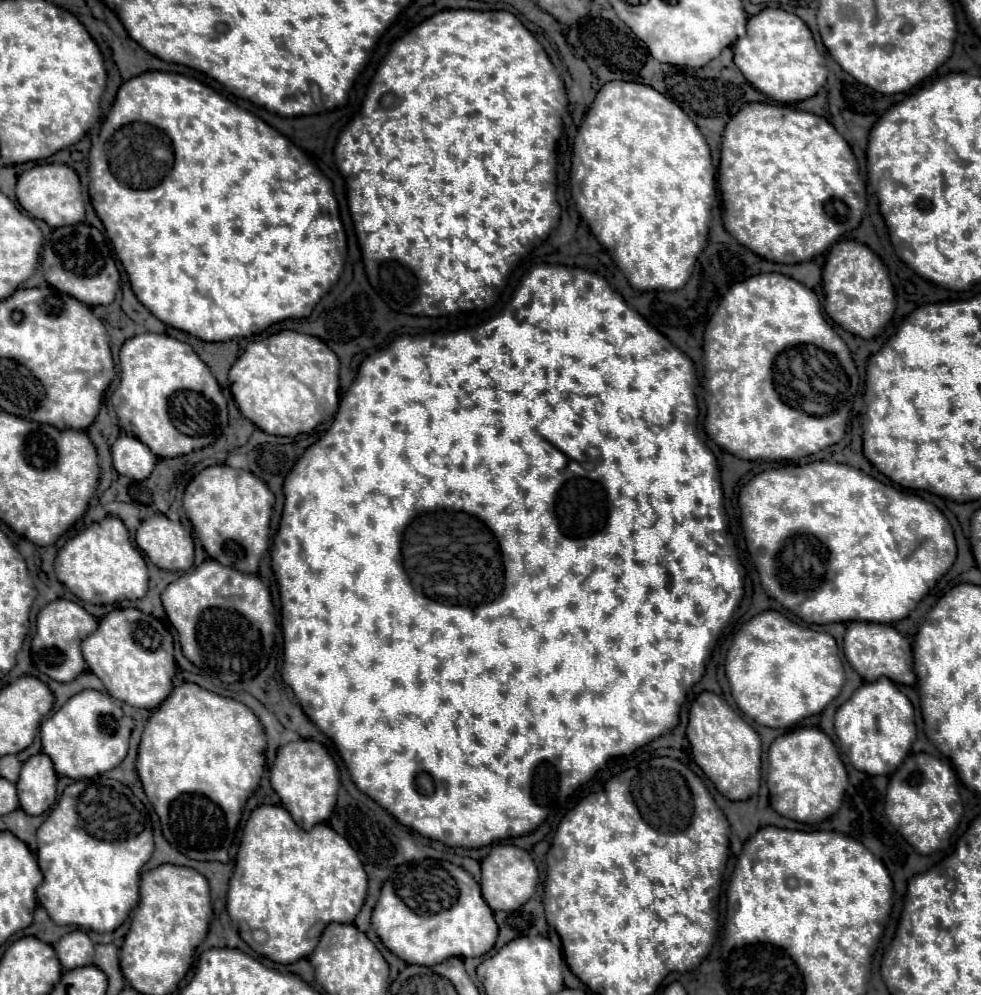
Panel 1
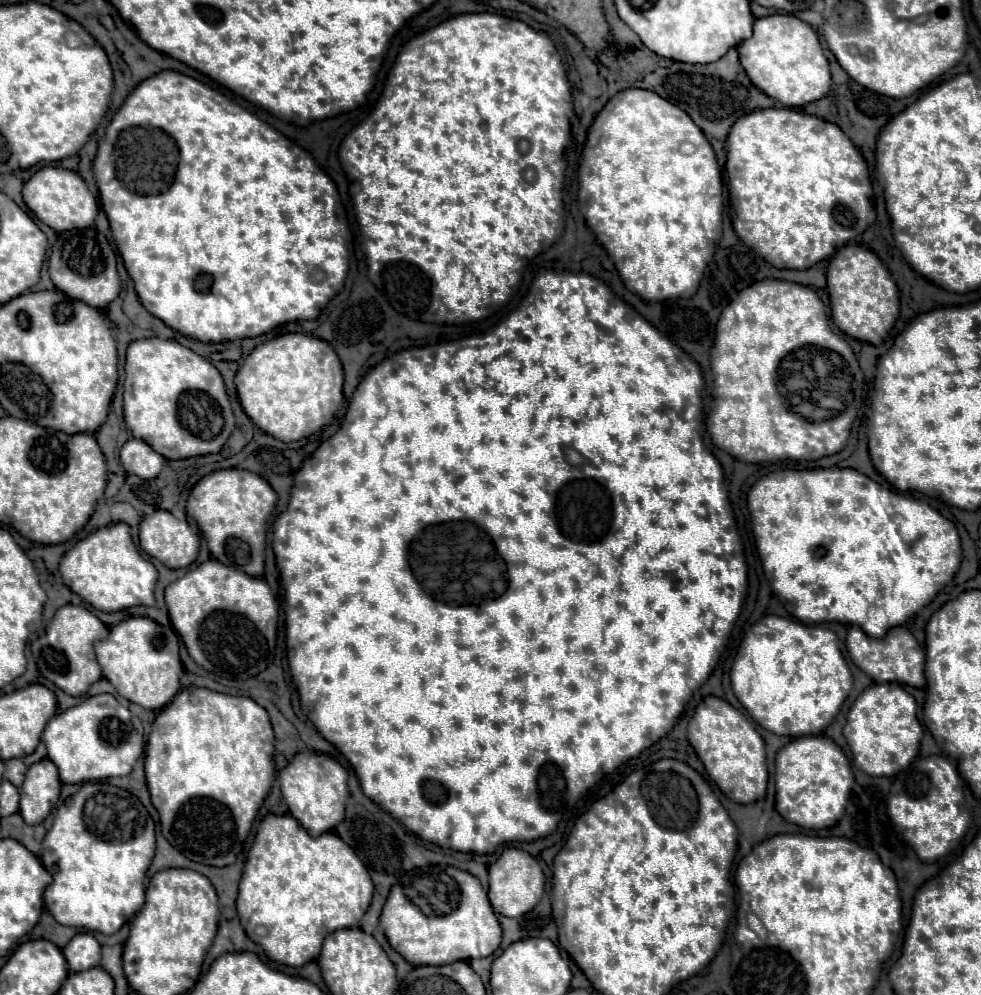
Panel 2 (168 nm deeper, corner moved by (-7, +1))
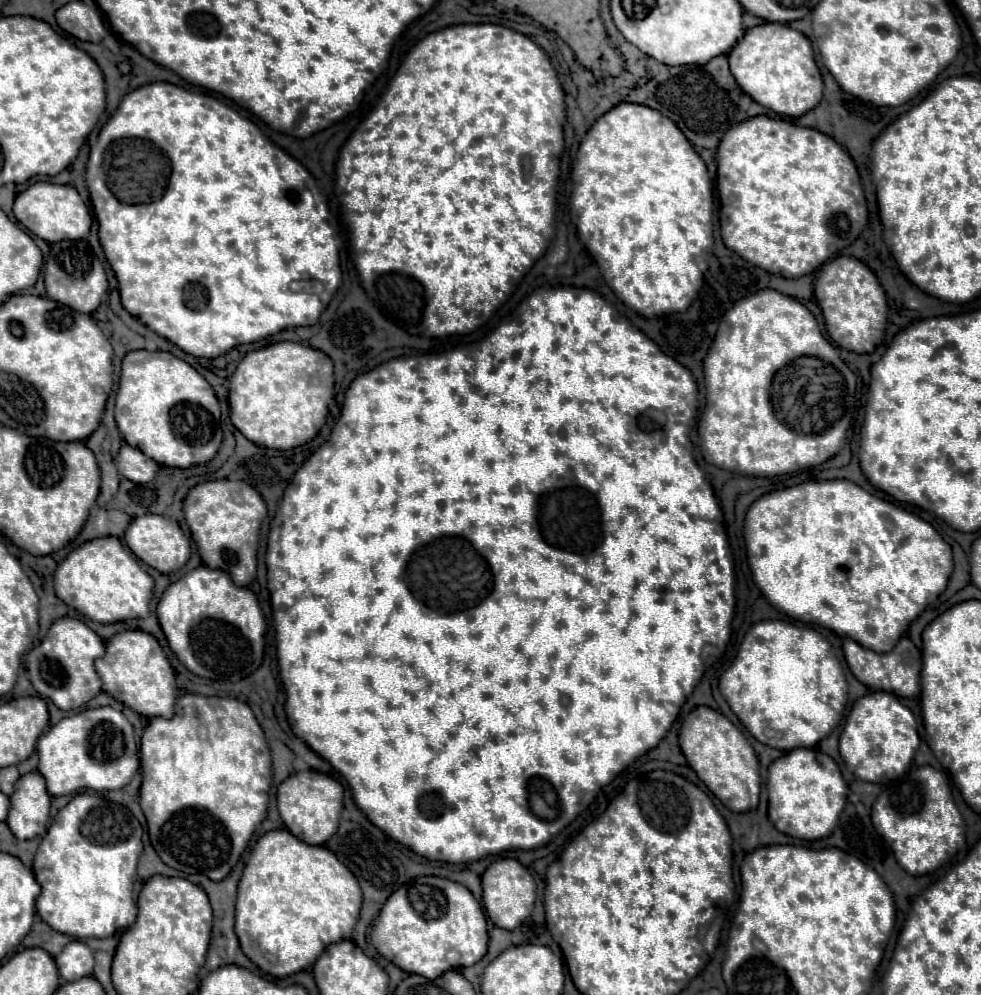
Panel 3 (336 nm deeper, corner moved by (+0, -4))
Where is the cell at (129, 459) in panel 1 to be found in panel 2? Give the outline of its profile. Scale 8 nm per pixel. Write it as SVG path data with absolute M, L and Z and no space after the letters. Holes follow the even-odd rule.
M129 438L123 448L121 448L121 464L125 466L127 474L135 474L139 478L155 478L163 464L165 464L165 458L157 452L153 452L153 448L149 448L149 444L141 442L141 440L135 440L135 438Z

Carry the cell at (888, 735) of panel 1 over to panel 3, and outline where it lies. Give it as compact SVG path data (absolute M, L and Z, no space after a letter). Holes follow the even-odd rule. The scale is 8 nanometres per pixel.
M876 691L860 697L848 717L844 731L840 735L840 755L856 777L870 783L886 783L890 777L898 777L910 767L910 761L920 745L920 737L916 731L916 719L912 711L902 705L894 693Z

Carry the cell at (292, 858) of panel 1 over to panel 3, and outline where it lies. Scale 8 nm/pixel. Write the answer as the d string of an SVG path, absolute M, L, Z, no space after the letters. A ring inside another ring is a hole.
M274 829L258 839L240 877L236 897L236 935L242 951L252 963L274 977L288 977L298 971L308 971L328 943L350 939L360 915L360 905L362 889L358 881L328 847L306 845L288 829Z

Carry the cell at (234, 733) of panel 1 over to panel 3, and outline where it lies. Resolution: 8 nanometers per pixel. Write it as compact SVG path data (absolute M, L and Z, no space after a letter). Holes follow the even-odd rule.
M182 695L174 705L174 717L154 717L142 733L142 787L140 807L148 821L150 841L160 859L184 873L202 873L222 881L240 859L256 825L266 817L272 783L270 749L252 709L238 699Z

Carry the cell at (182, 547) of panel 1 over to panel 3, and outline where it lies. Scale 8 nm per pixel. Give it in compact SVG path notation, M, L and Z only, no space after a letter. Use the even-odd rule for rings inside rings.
M154 513L132 519L130 527L126 529L124 541L138 559L142 559L146 565L154 567L156 571L160 571L164 575L182 569L190 557L190 539L182 533L178 521L174 521L170 517L154 515Z

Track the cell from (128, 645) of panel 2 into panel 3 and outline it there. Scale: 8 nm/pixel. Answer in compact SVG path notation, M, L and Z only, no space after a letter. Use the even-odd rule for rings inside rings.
M140 629L116 633L106 641L106 655L96 661L96 671L102 679L102 691L110 693L116 701L128 705L142 717L172 717L174 713L174 669L158 643L158 639Z

